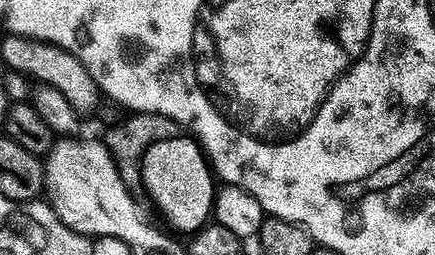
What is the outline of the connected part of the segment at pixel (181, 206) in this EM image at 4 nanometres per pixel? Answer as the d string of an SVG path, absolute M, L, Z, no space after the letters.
M168 140L158 143L152 151L146 152L152 157L152 183L144 189L146 193L162 189L155 197L160 197L158 209L168 219L171 224L168 225L175 232L184 232L184 235L191 235L205 226L213 212L216 179L213 168L197 140Z

